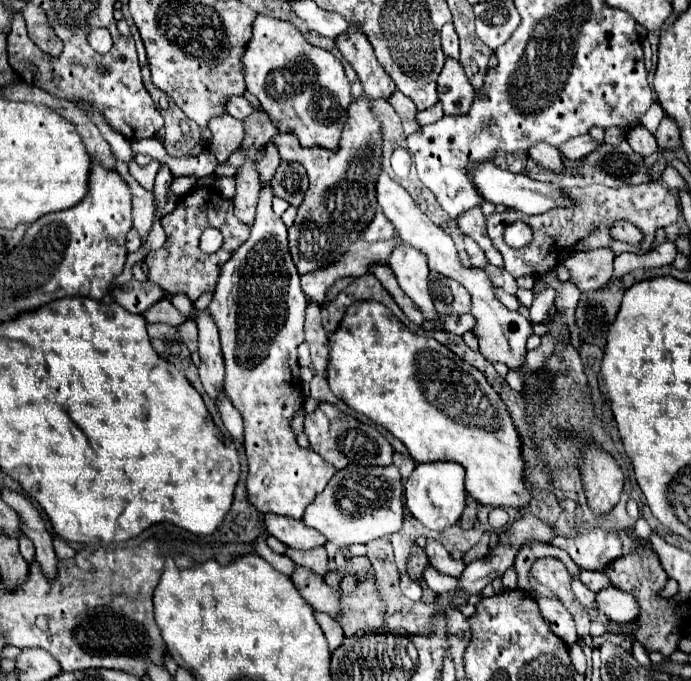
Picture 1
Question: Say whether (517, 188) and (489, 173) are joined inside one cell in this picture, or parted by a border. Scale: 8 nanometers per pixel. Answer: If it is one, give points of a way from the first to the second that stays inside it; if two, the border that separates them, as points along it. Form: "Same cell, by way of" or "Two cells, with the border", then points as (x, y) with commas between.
Same cell, by way of (502, 180)

